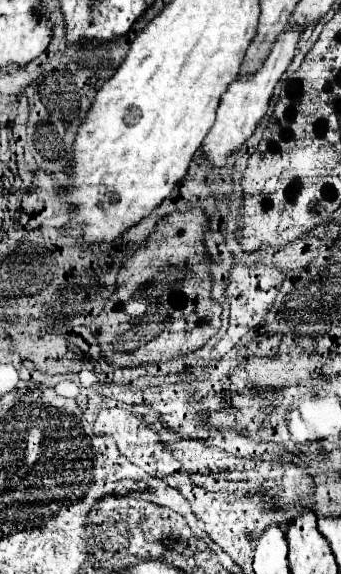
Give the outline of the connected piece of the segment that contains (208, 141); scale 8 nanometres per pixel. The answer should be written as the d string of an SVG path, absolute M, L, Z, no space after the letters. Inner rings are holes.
M293 25L293 27L285 27L275 43L269 49L267 59L261 63L261 67L255 73L239 73L237 79L227 87L227 91L221 97L221 105L217 109L217 119L215 125L211 127L211 131L207 133L205 141L203 141L203 155L211 165L225 165L227 157L237 151L253 133L253 129L259 125L259 121L263 119L267 107L269 107L269 99L273 95L273 89L277 85L277 81L281 79L281 75L287 71L289 63L293 61L293 55L303 39L303 27L301 25Z

